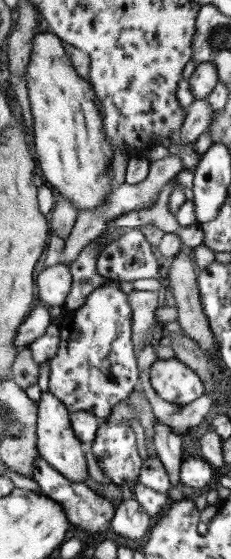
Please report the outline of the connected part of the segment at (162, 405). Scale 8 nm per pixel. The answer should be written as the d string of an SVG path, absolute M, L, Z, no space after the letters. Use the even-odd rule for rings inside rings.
M143 369L139 373L138 383L157 422L168 426L177 435L180 435L184 429L198 425L215 402L215 399L207 394L201 394L184 405L166 402L150 386L149 369Z

